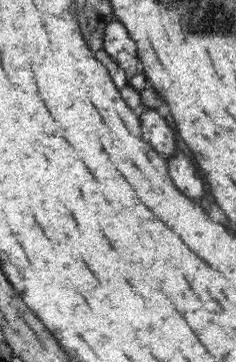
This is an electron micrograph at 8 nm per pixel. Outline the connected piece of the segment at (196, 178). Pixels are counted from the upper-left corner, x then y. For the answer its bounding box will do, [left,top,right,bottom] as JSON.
[168,153,204,199]

